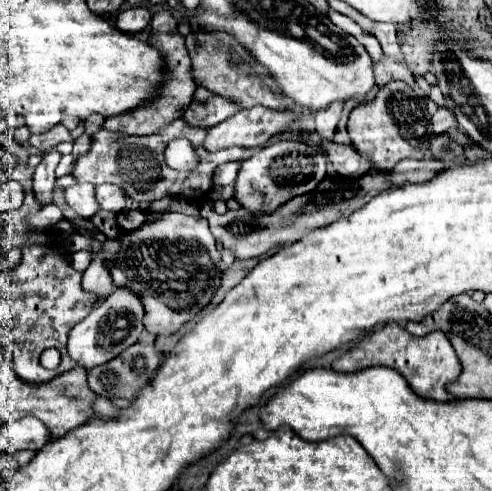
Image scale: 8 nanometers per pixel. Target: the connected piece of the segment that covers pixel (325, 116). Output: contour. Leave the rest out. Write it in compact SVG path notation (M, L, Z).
M332 102L332 106L328 106L328 110L320 110L316 114L316 134L320 138L332 140L340 112L342 112L342 102Z

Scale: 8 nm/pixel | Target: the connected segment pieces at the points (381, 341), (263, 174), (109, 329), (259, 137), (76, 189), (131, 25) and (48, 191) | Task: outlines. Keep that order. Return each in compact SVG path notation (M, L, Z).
M388 322L382 330L368 334L362 342L358 342L358 346L352 346L344 356L332 362L332 370L338 370L338 372L356 372L370 366L394 368L408 380L408 384L418 396L442 400L442 402L450 398L446 392L446 384L454 382L462 370L450 340L442 332L432 332L428 336L416 338L396 322Z
M276 142L244 160L234 184L234 198L250 212L270 214L288 198L312 192L326 176L326 156L302 142Z
M114 288L114 292L106 300L102 300L80 324L76 324L70 330L70 336L68 336L70 358L86 370L102 366L102 362L116 358L128 346L138 342L144 330L142 318L144 318L144 308L142 308L140 298L128 288Z
M254 106L248 110L240 110L222 124L208 130L204 138L204 148L208 152L242 146L242 148L256 148L264 146L274 134L282 132L290 122L300 120L302 116L290 110L278 112L264 106Z
M74 184L64 190L66 202L86 220L96 216L100 212L100 204L96 202L94 186L92 184Z
M132 6L124 12L118 14L116 18L116 26L122 30L122 32L128 32L128 34L136 34L136 32L142 32L152 20L152 14L148 8L144 6Z
M52 148L50 152L46 152L44 160L34 172L34 196L40 206L46 206L52 202L52 190L56 182L54 168L58 166L58 162L60 162L60 154L56 152L56 148Z

